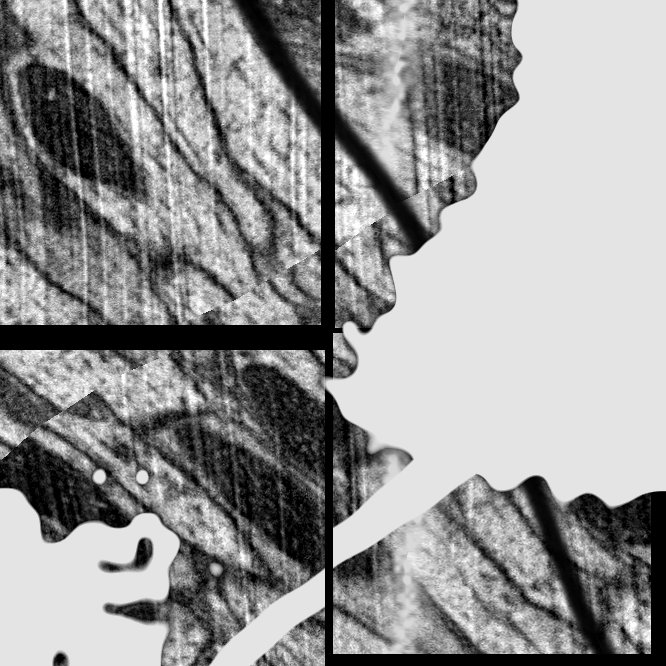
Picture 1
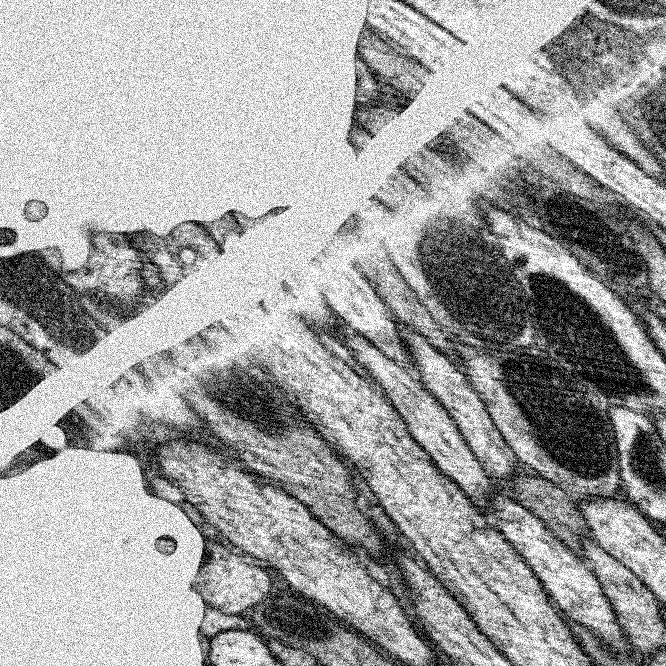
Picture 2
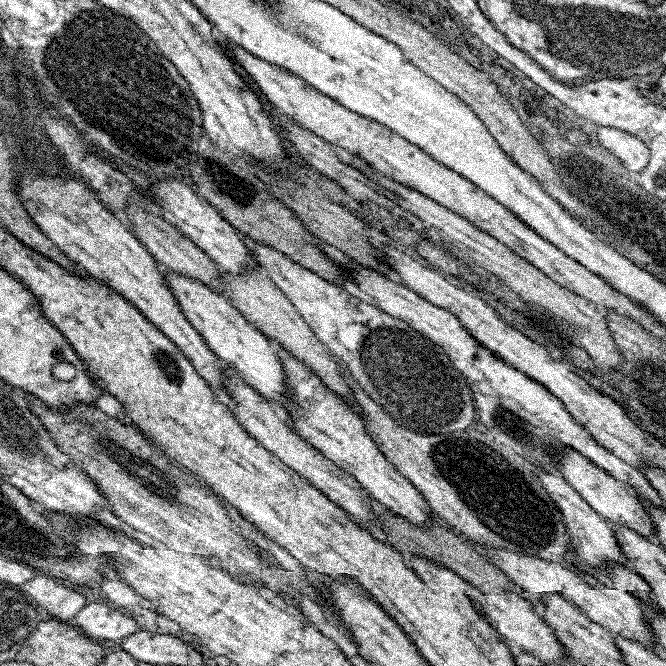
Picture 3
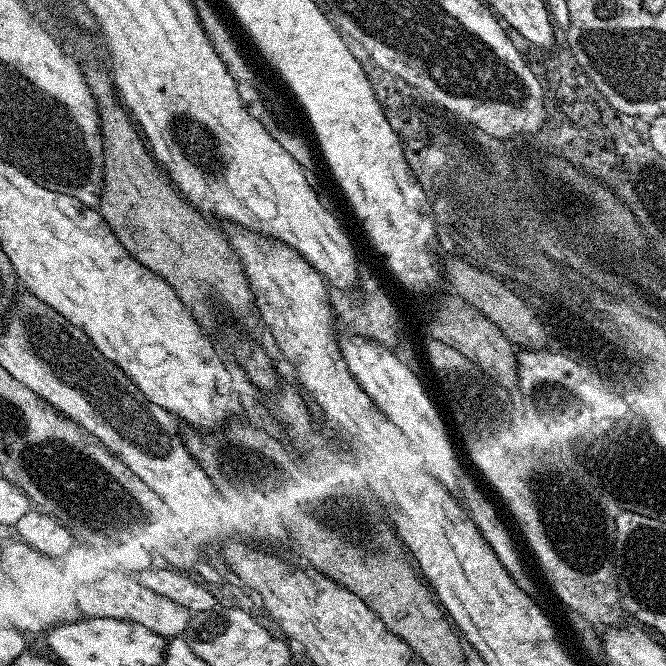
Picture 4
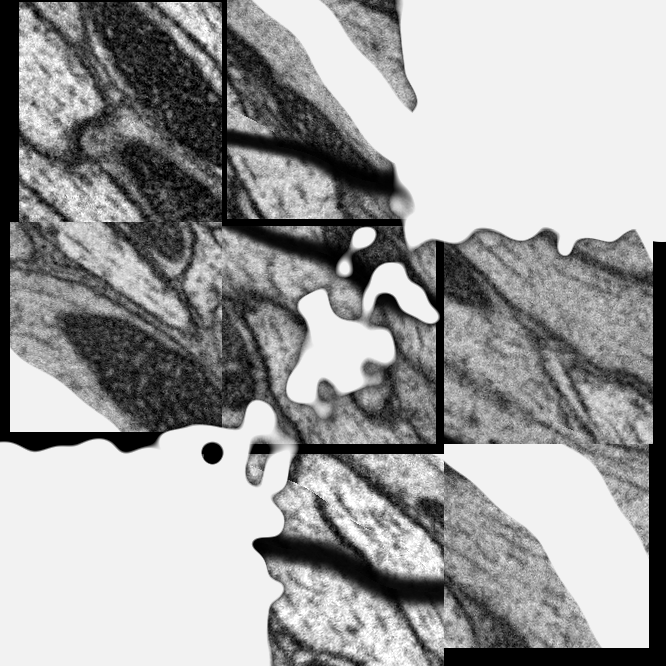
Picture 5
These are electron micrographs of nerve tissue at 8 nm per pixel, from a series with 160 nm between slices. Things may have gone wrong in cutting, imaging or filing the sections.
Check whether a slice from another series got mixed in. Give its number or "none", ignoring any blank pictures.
none

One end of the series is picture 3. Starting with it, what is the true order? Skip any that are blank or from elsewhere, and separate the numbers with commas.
3, 2, 4, 1, 5

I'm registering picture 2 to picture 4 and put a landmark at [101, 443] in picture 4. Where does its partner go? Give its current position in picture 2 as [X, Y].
[49, 362]

